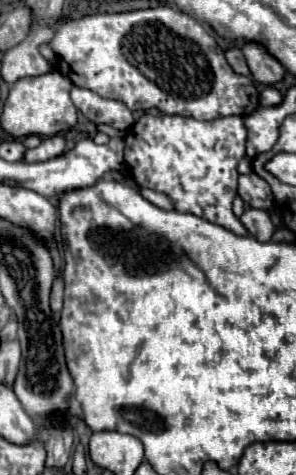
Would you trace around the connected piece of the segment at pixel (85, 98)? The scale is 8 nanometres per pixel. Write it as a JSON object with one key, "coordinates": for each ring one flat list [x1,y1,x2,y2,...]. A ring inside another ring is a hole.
{"coordinates":[[75,86,71,90,71,100,77,102,77,108,81,110,81,114,95,124,109,124,119,130,129,130,135,122,131,110,123,102,101,98,91,90]]}

